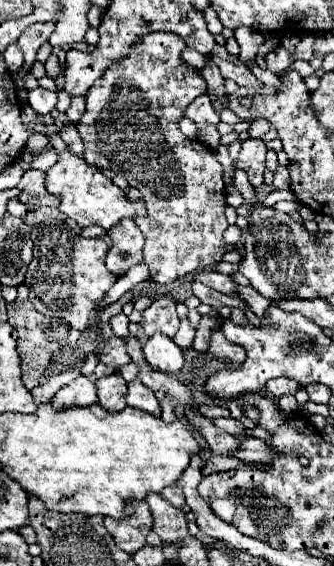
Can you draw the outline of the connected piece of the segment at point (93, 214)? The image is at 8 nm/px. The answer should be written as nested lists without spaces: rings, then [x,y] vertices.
[[[64,151],[58,155],[58,163],[54,167],[50,167],[46,171],[48,179],[46,179],[46,189],[50,193],[56,193],[62,197],[58,209],[62,213],[66,213],[70,219],[74,219],[80,227],[90,227],[90,225],[100,225],[106,231],[120,223],[124,217],[136,219],[136,217],[144,217],[146,209],[144,209],[144,201],[130,201],[128,195],[116,187],[110,179],[106,179],[98,167],[88,165],[82,157],[76,157],[70,151]]]

